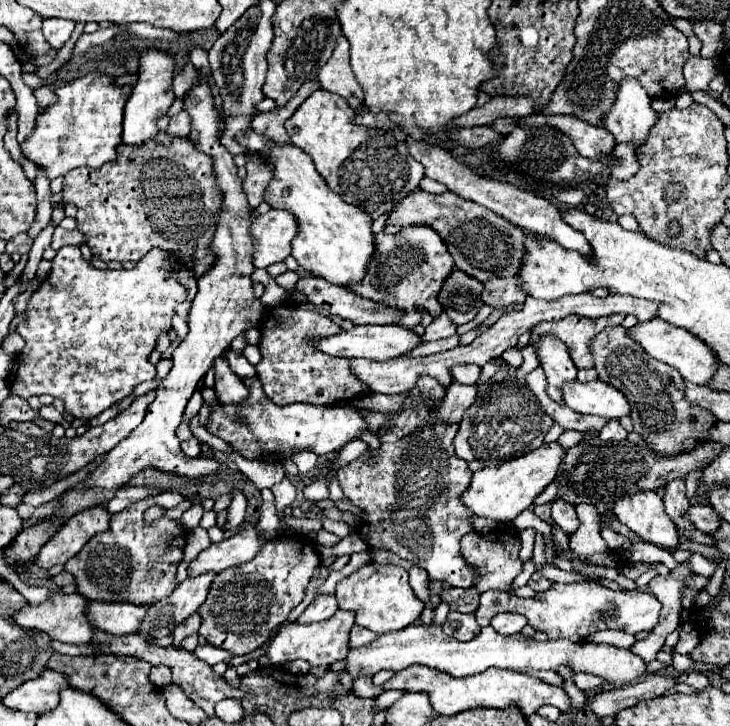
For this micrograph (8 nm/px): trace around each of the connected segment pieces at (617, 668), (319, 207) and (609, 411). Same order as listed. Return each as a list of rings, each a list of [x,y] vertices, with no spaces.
[[[410,625],[398,633],[386,633],[378,637],[372,645],[352,649],[346,657],[346,671],[356,679],[360,673],[376,673],[380,669],[408,669],[412,665],[426,665],[432,669],[446,671],[454,677],[466,677],[482,673],[488,667],[506,667],[520,673],[530,671],[558,671],[560,665],[568,667],[574,673],[592,673],[604,679],[610,685],[630,685],[640,677],[646,677],[646,661],[632,653],[630,649],[620,649],[604,643],[574,643],[566,639],[556,641],[536,641],[534,637],[518,635],[500,635],[492,627],[484,627],[478,637],[472,641],[456,641],[454,637],[444,635],[442,627]]]
[[[252,129],[246,135],[240,135],[238,141],[248,151],[268,157],[274,165],[274,179],[266,187],[264,201],[274,209],[288,209],[294,213],[298,221],[298,235],[292,241],[292,257],[298,265],[310,275],[322,277],[332,285],[358,285],[358,281],[366,275],[370,257],[374,255],[372,217],[364,209],[342,201],[334,191],[330,191],[320,173],[316,173],[310,157],[296,145],[274,145],[262,135],[256,135]]]
[[[570,381],[562,387],[564,403],[576,411],[576,413],[590,413],[600,417],[624,417],[630,415],[630,405],[618,389],[604,385],[602,381],[590,381],[590,383],[578,383]]]

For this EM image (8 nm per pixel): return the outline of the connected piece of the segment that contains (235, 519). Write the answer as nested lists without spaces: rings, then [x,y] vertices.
[[[234,487],[232,489],[232,503],[228,507],[228,521],[224,525],[224,531],[236,529],[244,521],[244,513],[246,513],[246,497],[244,497],[242,489]]]

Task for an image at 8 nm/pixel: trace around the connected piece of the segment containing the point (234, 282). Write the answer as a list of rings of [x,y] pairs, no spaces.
[[[198,73],[200,79],[204,79],[202,83],[194,85],[186,97],[184,97],[184,111],[190,115],[190,133],[188,139],[194,143],[194,147],[202,153],[206,153],[208,157],[212,157],[214,161],[214,179],[218,189],[222,191],[222,209],[218,211],[218,225],[216,225],[216,233],[214,239],[210,243],[210,251],[214,255],[214,263],[210,265],[210,269],[198,279],[198,293],[196,299],[192,301],[192,311],[190,311],[190,331],[186,335],[186,339],[178,345],[178,349],[174,351],[174,367],[168,373],[168,377],[160,383],[160,387],[156,389],[156,399],[150,403],[148,413],[142,421],[142,425],[138,425],[138,429],[134,429],[134,433],[130,433],[130,437],[126,437],[124,441],[120,441],[116,445],[114,451],[110,451],[104,459],[104,463],[78,487],[90,487],[88,493],[70,493],[66,495],[62,501],[62,511],[56,513],[54,521],[44,521],[42,525],[34,525],[30,529],[24,529],[20,533],[20,537],[14,541],[12,549],[6,551],[6,563],[18,563],[18,559],[34,559],[40,551],[40,547],[58,531],[58,527],[72,517],[74,513],[92,507],[92,505],[102,505],[108,499],[114,497],[114,489],[120,489],[124,485],[128,485],[128,481],[142,469],[146,467],[154,467],[166,473],[178,473],[178,475],[186,475],[186,477],[204,477],[204,475],[212,475],[218,473],[218,461],[216,459],[204,459],[204,457],[196,457],[190,459],[182,453],[180,449],[180,441],[176,437],[176,427],[182,421],[182,413],[186,409],[188,399],[192,397],[192,393],[196,391],[198,381],[206,375],[206,371],[212,365],[212,359],[222,355],[234,337],[238,337],[242,331],[252,329],[256,325],[260,325],[260,319],[264,319],[264,305],[260,303],[260,299],[254,297],[252,293],[252,255],[254,255],[254,239],[250,237],[250,225],[254,219],[254,209],[250,209],[248,201],[246,201],[246,193],[242,193],[242,179],[236,175],[236,165],[232,161],[232,155],[228,153],[228,149],[220,143],[220,127],[218,127],[218,111],[214,107],[214,95],[212,95],[212,87],[210,87],[210,73]]]

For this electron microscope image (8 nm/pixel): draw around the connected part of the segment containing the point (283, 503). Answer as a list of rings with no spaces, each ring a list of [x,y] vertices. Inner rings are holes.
[[[284,479],[282,483],[276,483],[272,487],[272,493],[276,497],[276,513],[278,515],[284,515],[284,507],[288,507],[288,505],[292,505],[292,501],[296,501],[296,487],[288,479]]]

